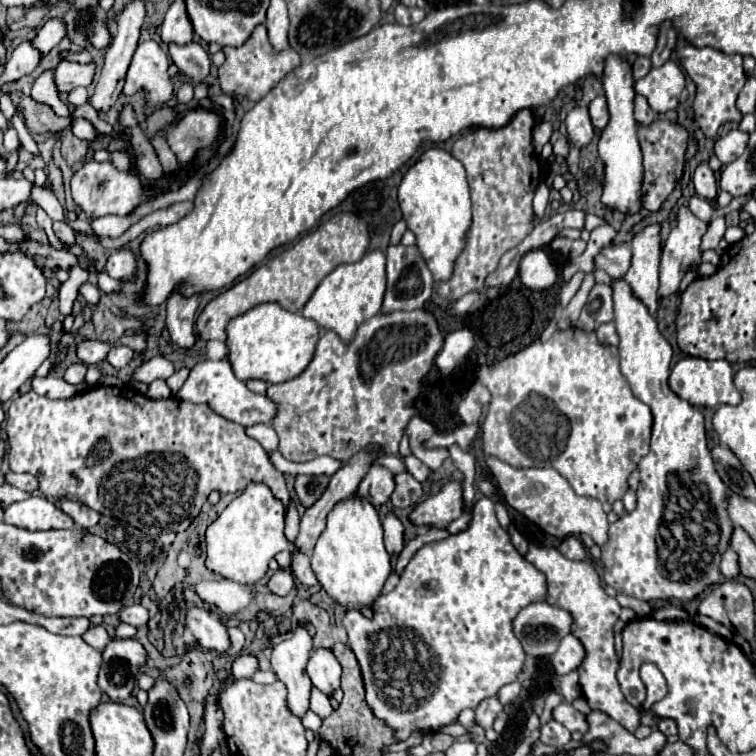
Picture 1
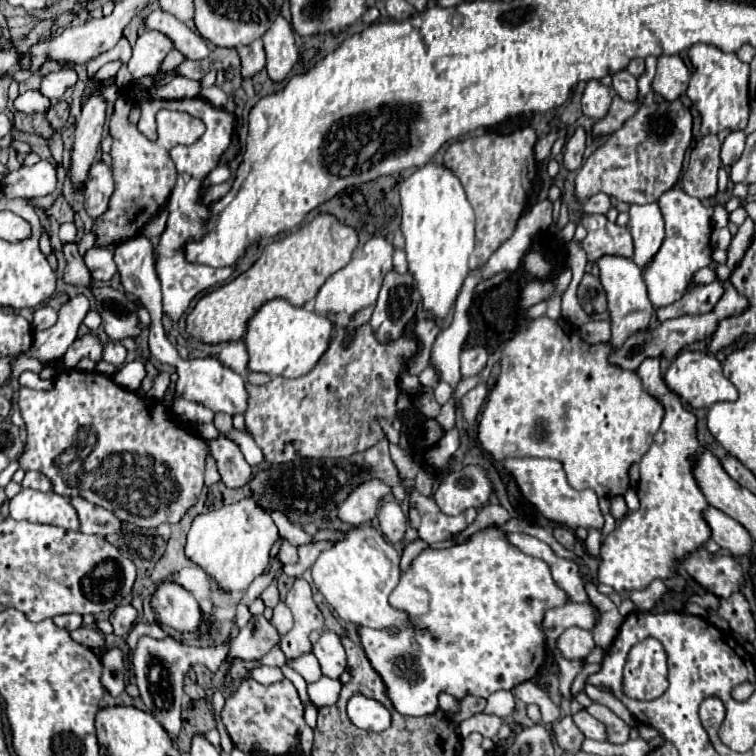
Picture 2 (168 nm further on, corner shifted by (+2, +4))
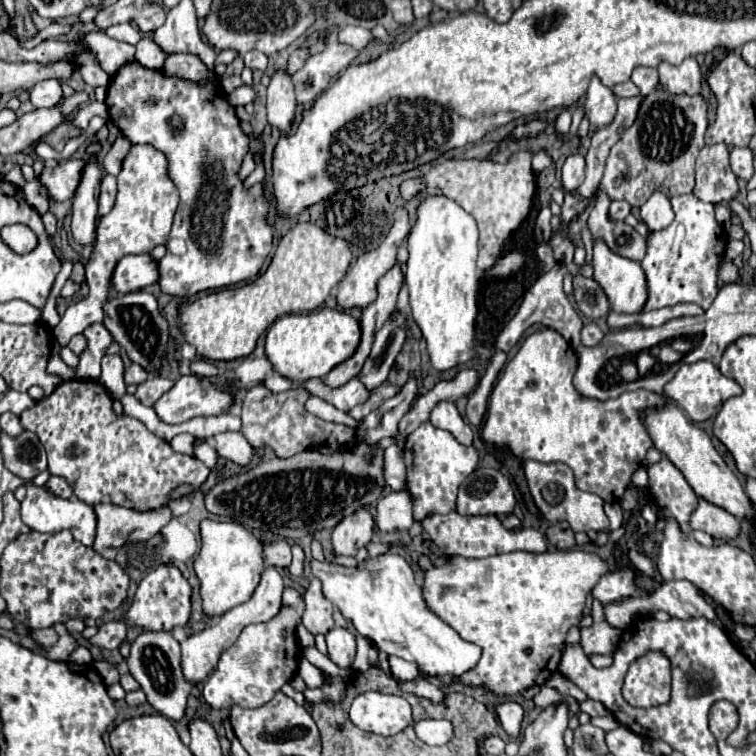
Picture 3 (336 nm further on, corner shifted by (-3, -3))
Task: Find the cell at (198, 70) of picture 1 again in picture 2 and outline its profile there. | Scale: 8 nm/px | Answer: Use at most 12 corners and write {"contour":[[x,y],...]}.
{"contour":[[156,10],[146,18],[150,30],[172,40],[188,60],[210,54],[204,38]]}

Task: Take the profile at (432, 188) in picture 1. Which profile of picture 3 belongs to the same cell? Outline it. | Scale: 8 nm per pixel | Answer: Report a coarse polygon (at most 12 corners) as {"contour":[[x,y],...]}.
{"contour":[[417,209],[407,287],[431,365],[477,359],[475,219]]}

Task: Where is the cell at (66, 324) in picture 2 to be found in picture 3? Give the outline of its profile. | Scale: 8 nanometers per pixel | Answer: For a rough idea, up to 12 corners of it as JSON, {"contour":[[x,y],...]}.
{"contour":[[133,145],[115,207],[97,225],[89,295],[59,345],[105,317],[121,257],[165,245],[179,193],[163,153]]}

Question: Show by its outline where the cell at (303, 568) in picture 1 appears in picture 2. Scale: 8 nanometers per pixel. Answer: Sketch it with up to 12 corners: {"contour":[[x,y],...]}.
{"contour":[[284,540],[278,552],[282,564],[296,564],[298,552]]}

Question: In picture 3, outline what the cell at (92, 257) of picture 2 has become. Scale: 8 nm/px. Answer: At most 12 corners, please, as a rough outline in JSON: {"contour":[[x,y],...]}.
{"contour":[[149,253],[127,255],[113,273],[113,289],[131,293],[159,281]]}

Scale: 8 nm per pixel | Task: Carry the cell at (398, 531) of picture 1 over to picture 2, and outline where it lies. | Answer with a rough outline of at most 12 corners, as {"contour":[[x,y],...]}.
{"contour":[[396,500],[380,506],[386,540],[402,542],[408,518]]}

